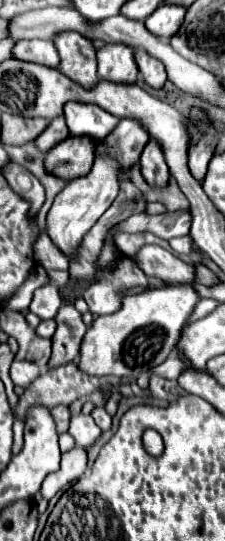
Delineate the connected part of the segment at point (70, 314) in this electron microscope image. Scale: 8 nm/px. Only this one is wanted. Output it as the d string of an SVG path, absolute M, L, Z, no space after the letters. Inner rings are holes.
M61 305L59 313L55 315L57 331L51 339L53 343L53 353L51 353L51 363L47 363L49 369L67 365L75 361L79 343L87 331L87 325L81 321L81 313L73 305Z

